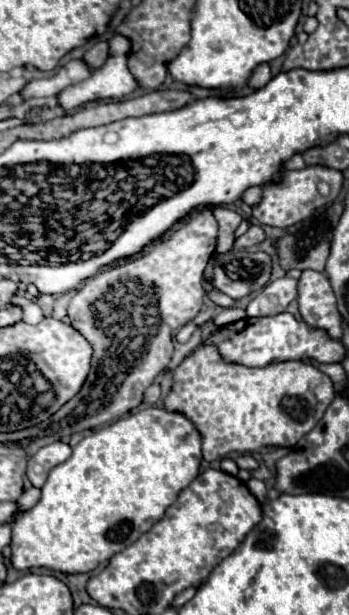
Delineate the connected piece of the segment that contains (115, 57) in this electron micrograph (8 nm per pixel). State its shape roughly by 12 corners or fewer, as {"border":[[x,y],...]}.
{"border":[[115,34],[91,79],[59,93],[63,109],[121,99],[139,89],[127,67],[130,41]]}

